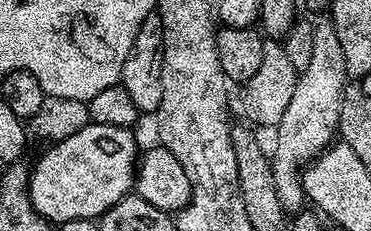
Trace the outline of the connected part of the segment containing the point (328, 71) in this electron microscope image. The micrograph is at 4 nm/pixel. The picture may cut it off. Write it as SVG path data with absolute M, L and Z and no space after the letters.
M320 21L314 23L312 33L312 61L308 61L308 69L304 69L296 81L296 89L292 92L292 102L284 117L278 122L276 134L278 144L272 147L272 166L276 193L280 197L280 205L287 213L303 210L302 172L308 163L313 163L327 147L335 142L338 135L338 122L342 108L342 94L348 86L344 48L340 46L340 37L336 34L333 22Z

